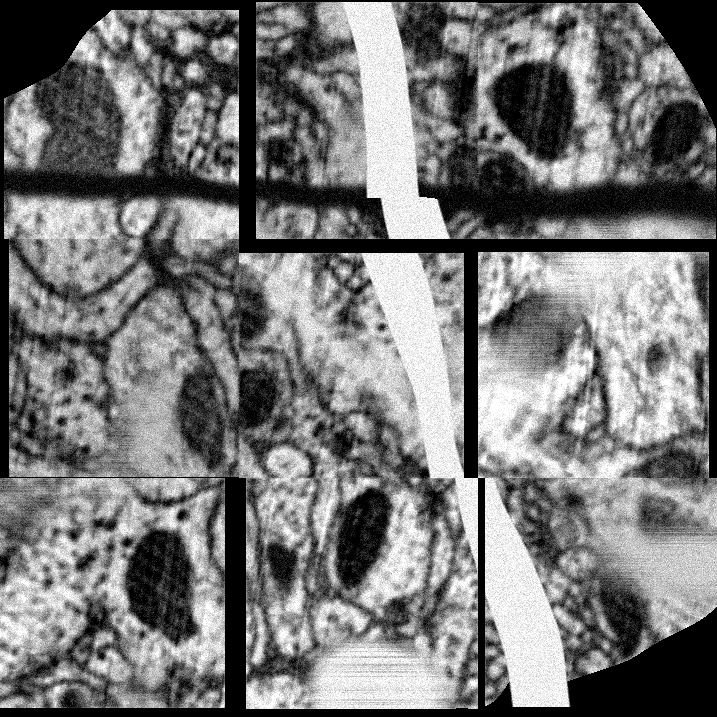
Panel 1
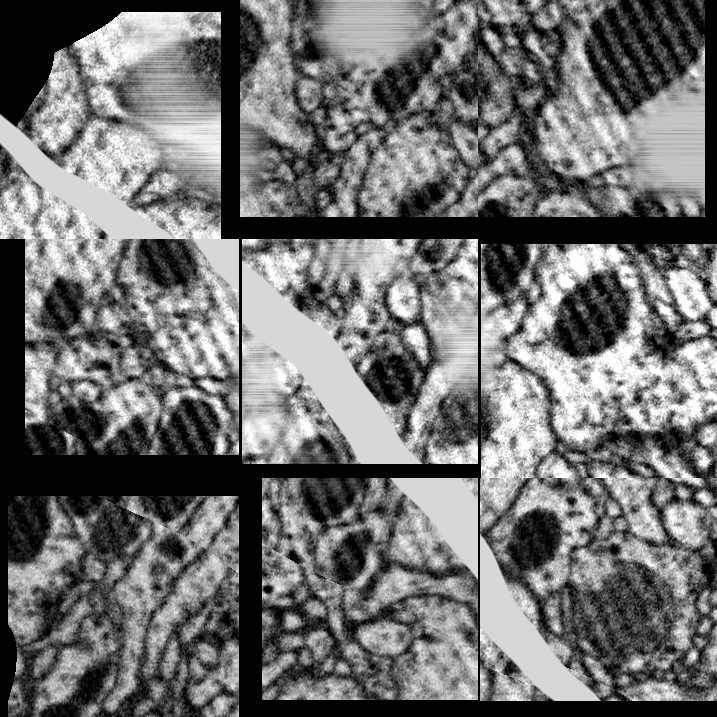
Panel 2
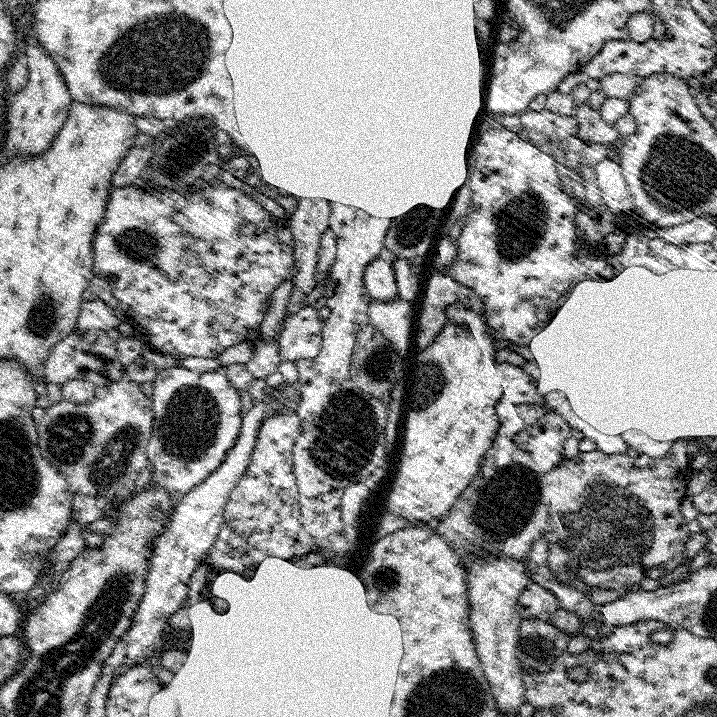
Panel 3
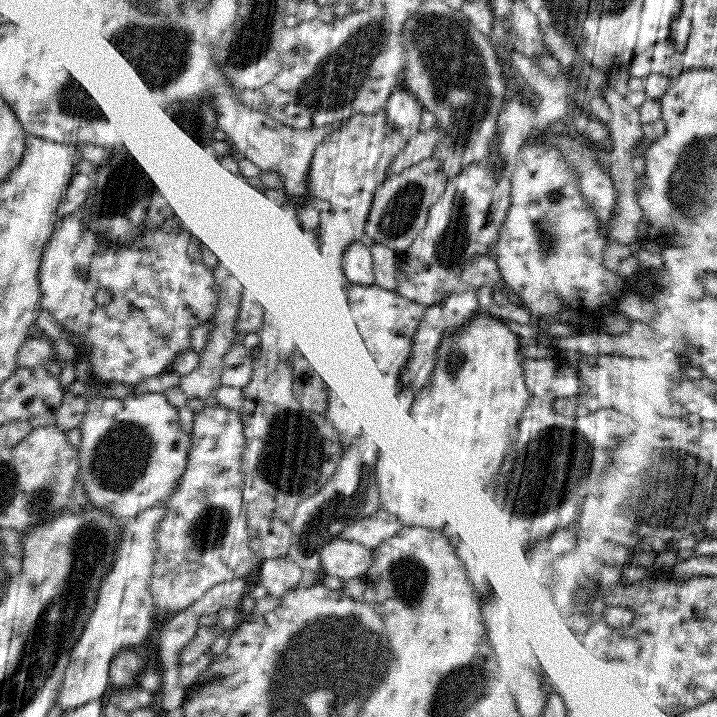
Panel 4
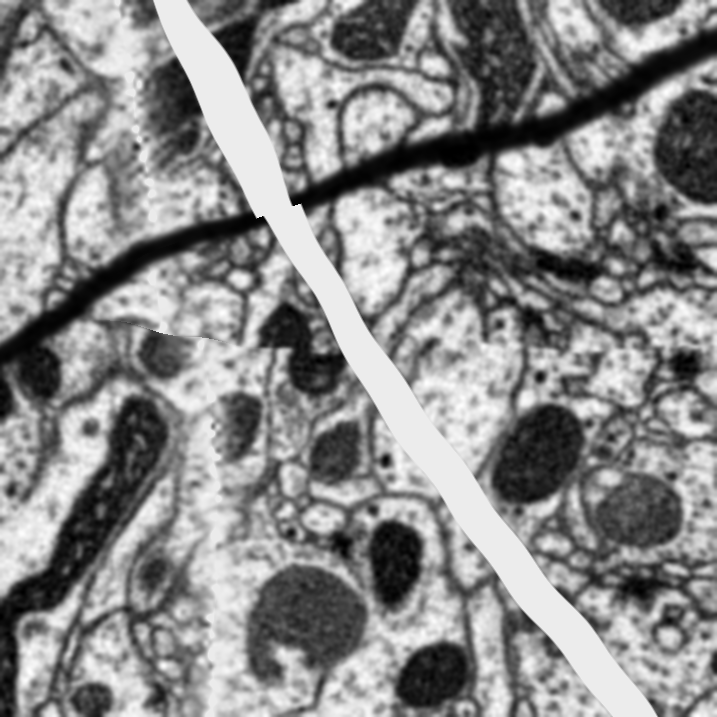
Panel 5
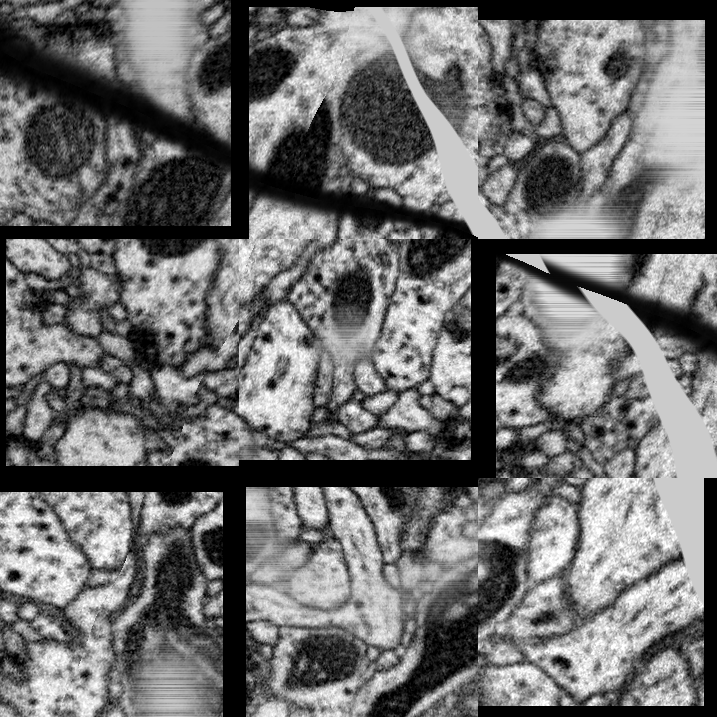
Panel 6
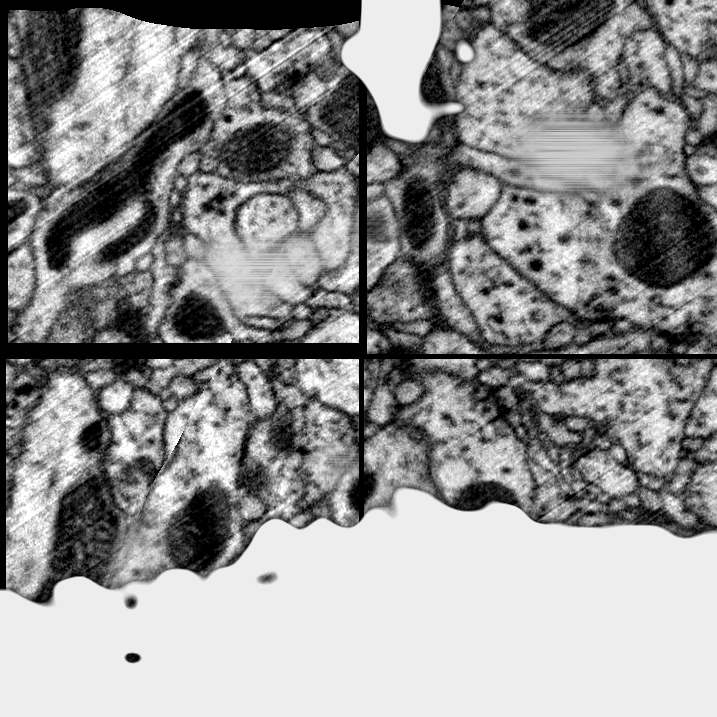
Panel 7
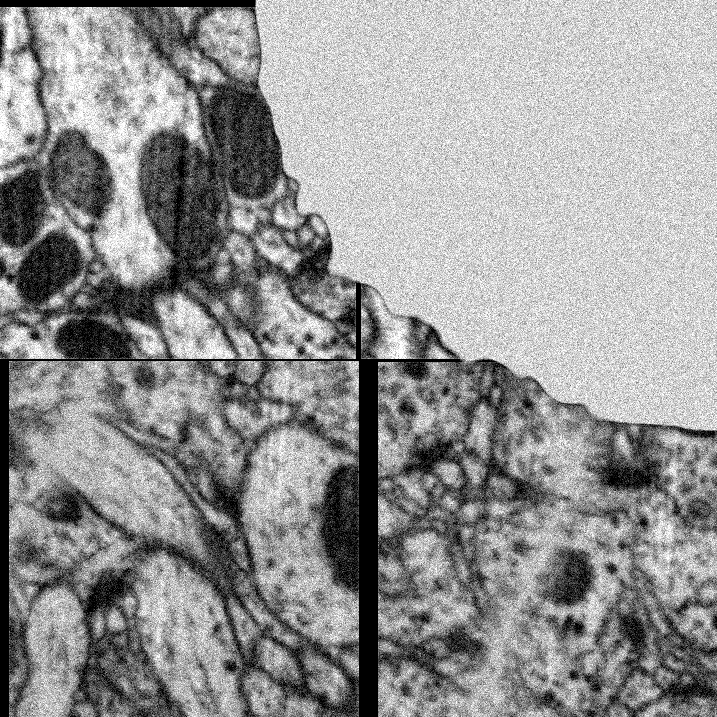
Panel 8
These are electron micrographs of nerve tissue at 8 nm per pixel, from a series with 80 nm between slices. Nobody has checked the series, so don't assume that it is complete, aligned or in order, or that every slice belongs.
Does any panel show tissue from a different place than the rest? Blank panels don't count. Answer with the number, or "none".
8

